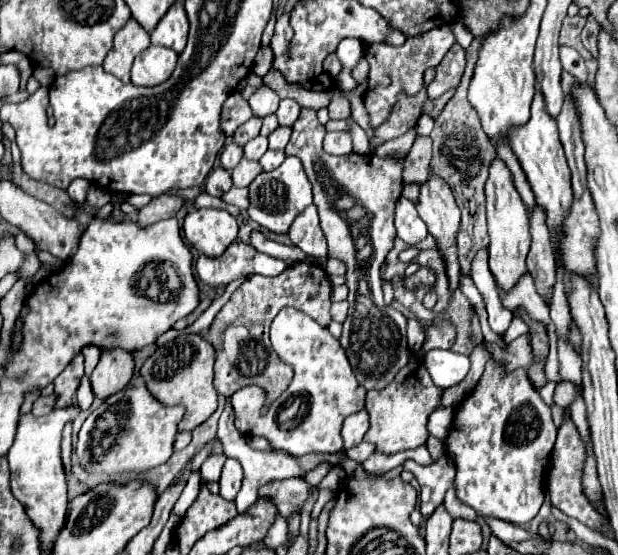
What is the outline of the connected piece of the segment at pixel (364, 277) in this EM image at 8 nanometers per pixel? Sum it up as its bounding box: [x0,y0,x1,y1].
[285,108,409,390]

